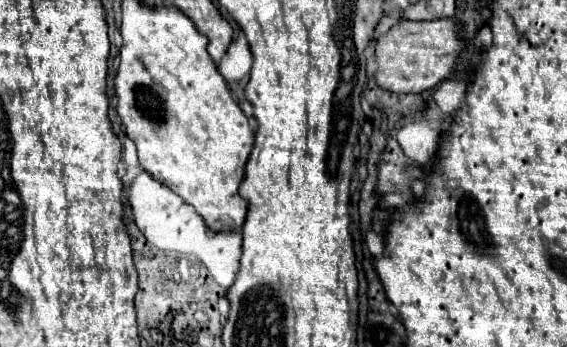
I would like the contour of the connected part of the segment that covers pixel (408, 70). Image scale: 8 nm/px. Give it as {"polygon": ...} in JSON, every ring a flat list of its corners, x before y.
{"polygon":[[454,19,402,21,376,39,376,83,394,93,426,93,450,77,464,41,456,35]]}

